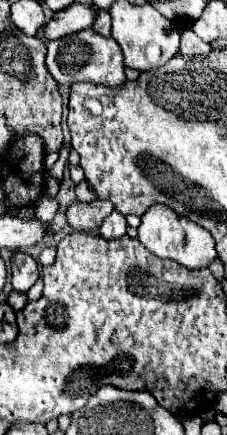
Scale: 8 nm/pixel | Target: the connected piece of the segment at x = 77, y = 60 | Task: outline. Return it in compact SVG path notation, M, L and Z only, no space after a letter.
M93 28L49 42L45 64L57 84L71 86L75 82L93 82L103 86L119 86L125 82L125 72L123 72L125 64L123 64L119 44L113 38L105 38L97 34Z

